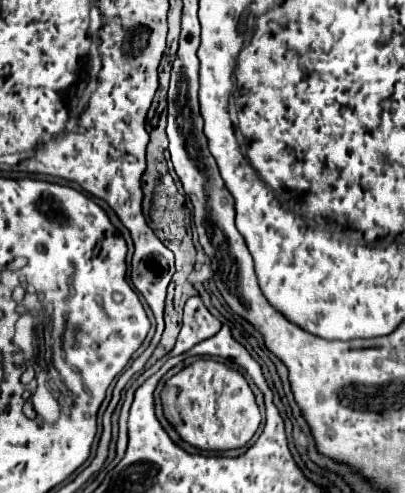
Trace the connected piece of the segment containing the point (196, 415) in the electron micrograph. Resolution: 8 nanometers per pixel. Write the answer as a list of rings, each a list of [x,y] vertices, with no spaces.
[[[197,359],[167,381],[167,387],[177,387],[175,413],[179,421],[171,421],[177,433],[199,449],[227,451],[243,447],[261,423],[259,405],[245,375],[227,363],[215,359]]]

